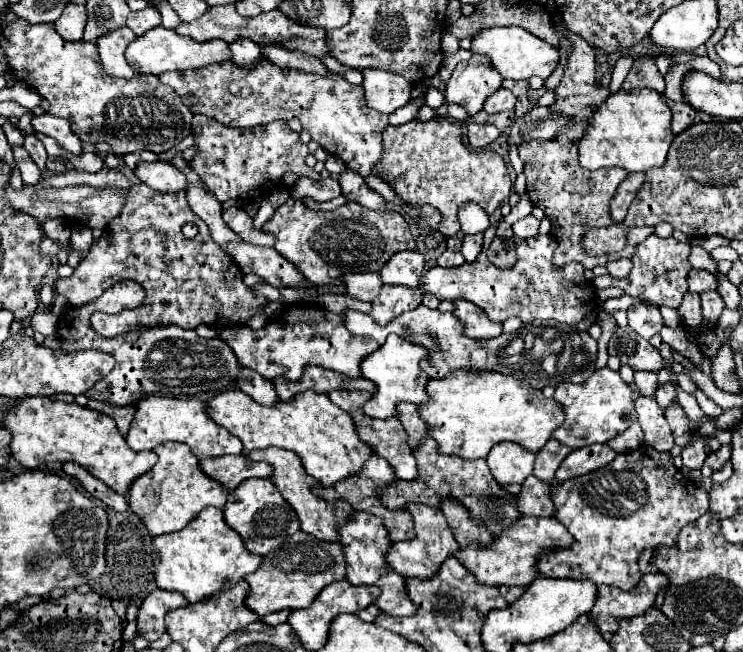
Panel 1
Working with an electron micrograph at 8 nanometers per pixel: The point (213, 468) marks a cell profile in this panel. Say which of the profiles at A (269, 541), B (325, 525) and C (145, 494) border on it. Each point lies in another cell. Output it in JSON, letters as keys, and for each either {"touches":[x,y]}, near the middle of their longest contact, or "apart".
{"A":{"touches":[247,479]},"B":{"touches":[259,461]},"C":{"touches":[211,478]}}

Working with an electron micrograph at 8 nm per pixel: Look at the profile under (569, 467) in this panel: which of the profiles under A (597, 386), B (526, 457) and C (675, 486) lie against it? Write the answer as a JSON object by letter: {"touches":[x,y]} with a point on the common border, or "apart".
{"A":{"touches":[588,444]},"B":"apart","C":{"touches":[587,472]}}

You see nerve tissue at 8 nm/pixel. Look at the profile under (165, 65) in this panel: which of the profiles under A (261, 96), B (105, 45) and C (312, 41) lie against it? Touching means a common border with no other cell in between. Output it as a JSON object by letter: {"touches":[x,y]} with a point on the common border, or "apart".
{"A":{"touches":[195,68]},"B":{"touches":[127,60]},"C":{"touches":[198,40]}}

